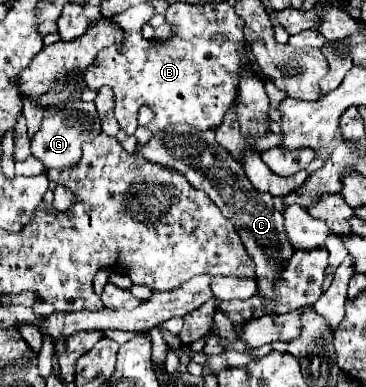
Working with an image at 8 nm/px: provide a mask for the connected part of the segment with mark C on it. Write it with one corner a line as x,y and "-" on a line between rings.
178,124
178,128
156,132
150,142
138,146
136,152
150,162
158,162
162,166
178,170
194,188
210,196
210,200
222,210
222,214
232,220
246,252
254,260
258,292
262,294
262,298
274,302
274,284
278,282
288,256
292,256
294,252
284,230
284,216
274,208
274,196
268,192
258,192
250,184
242,166
226,150
222,150
222,146
218,146
214,132
198,132
192,126

